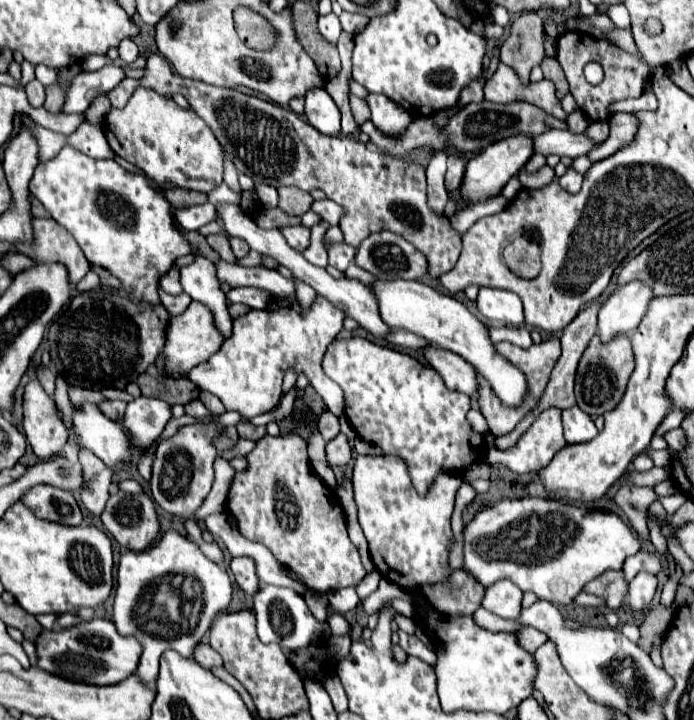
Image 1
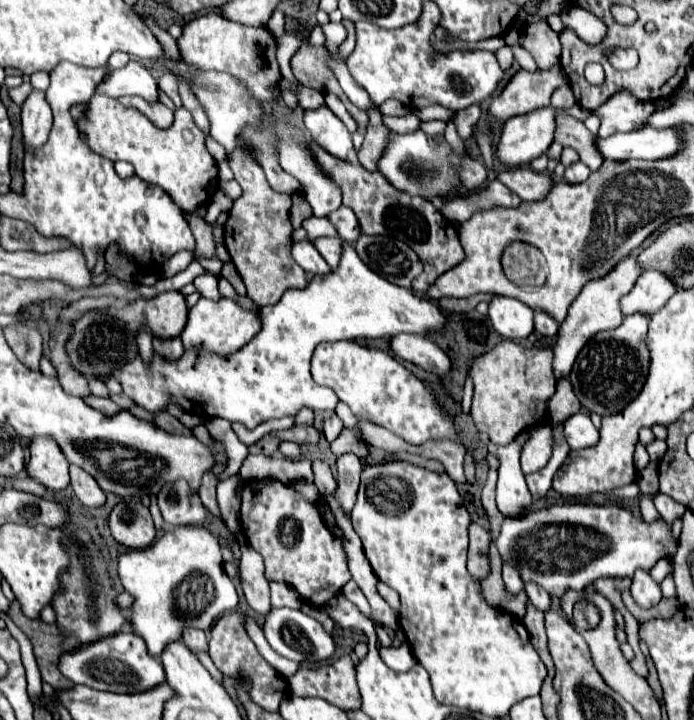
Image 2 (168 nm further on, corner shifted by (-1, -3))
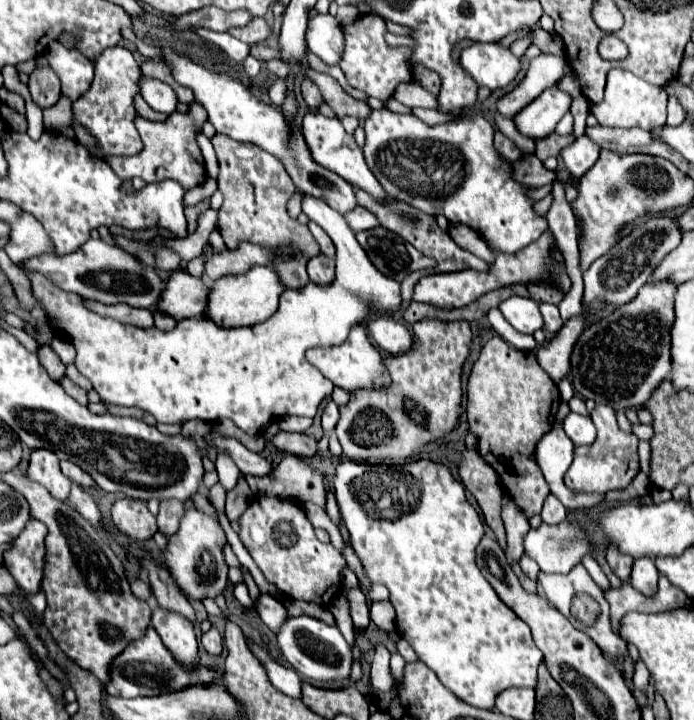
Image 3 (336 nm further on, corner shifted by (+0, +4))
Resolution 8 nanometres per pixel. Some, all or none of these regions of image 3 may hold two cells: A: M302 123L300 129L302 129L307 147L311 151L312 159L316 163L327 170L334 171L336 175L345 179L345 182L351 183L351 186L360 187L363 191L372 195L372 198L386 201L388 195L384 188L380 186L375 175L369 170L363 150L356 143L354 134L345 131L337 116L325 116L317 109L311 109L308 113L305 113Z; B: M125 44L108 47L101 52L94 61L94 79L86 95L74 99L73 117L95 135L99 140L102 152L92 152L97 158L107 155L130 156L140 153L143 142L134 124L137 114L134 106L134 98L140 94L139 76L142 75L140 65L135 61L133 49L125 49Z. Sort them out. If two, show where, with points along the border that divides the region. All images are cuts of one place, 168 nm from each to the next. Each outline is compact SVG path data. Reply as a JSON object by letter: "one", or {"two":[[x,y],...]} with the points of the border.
{"A":"one","B":"one"}

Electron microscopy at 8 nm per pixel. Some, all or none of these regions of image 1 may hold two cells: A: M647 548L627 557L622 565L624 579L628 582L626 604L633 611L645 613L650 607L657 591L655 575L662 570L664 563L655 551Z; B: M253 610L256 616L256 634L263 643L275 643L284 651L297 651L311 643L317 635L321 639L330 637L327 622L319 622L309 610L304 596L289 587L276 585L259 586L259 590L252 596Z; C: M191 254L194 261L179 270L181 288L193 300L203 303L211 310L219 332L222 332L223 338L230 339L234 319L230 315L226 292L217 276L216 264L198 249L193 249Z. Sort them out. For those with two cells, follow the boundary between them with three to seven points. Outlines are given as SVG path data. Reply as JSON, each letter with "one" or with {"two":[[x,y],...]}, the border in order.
{"A":{"two":[[654,575],[651,572],[640,571],[630,582]]},"B":"one","C":"one"}

